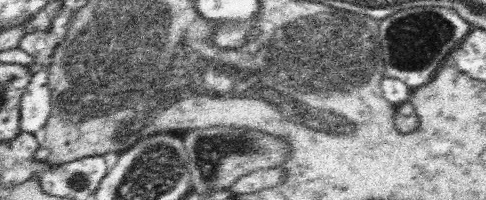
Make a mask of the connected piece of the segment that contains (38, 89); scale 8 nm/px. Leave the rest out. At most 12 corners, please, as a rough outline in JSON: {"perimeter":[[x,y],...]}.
{"perimeter":[[45,69],[32,74],[20,99],[20,131],[49,121],[52,95]]}

